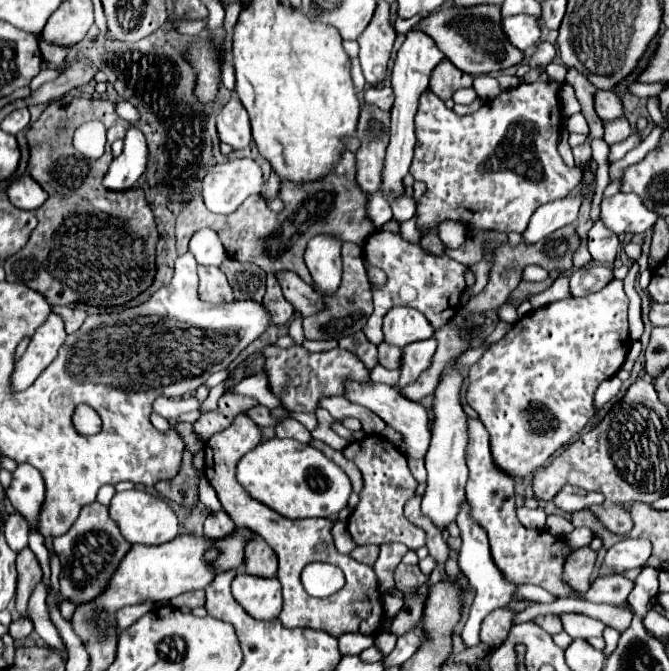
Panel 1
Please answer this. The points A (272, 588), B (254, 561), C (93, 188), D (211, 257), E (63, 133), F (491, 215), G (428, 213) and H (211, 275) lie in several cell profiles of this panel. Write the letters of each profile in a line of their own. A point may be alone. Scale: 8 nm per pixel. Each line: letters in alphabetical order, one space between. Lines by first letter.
A
B
C E
D
F G
H

